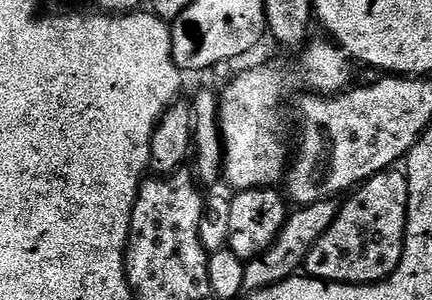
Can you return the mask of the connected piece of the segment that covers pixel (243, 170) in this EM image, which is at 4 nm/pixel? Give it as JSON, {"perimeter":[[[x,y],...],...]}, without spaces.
{"perimeter":[[[261,65],[258,69],[249,69],[241,73],[229,86],[221,98],[222,141],[225,144],[225,164],[223,177],[229,180],[230,190],[256,189],[258,187],[273,187],[277,180],[284,178],[287,166],[291,161],[291,137],[285,134],[285,113],[281,110],[281,96],[285,93],[285,85],[281,77],[273,69]]]}

